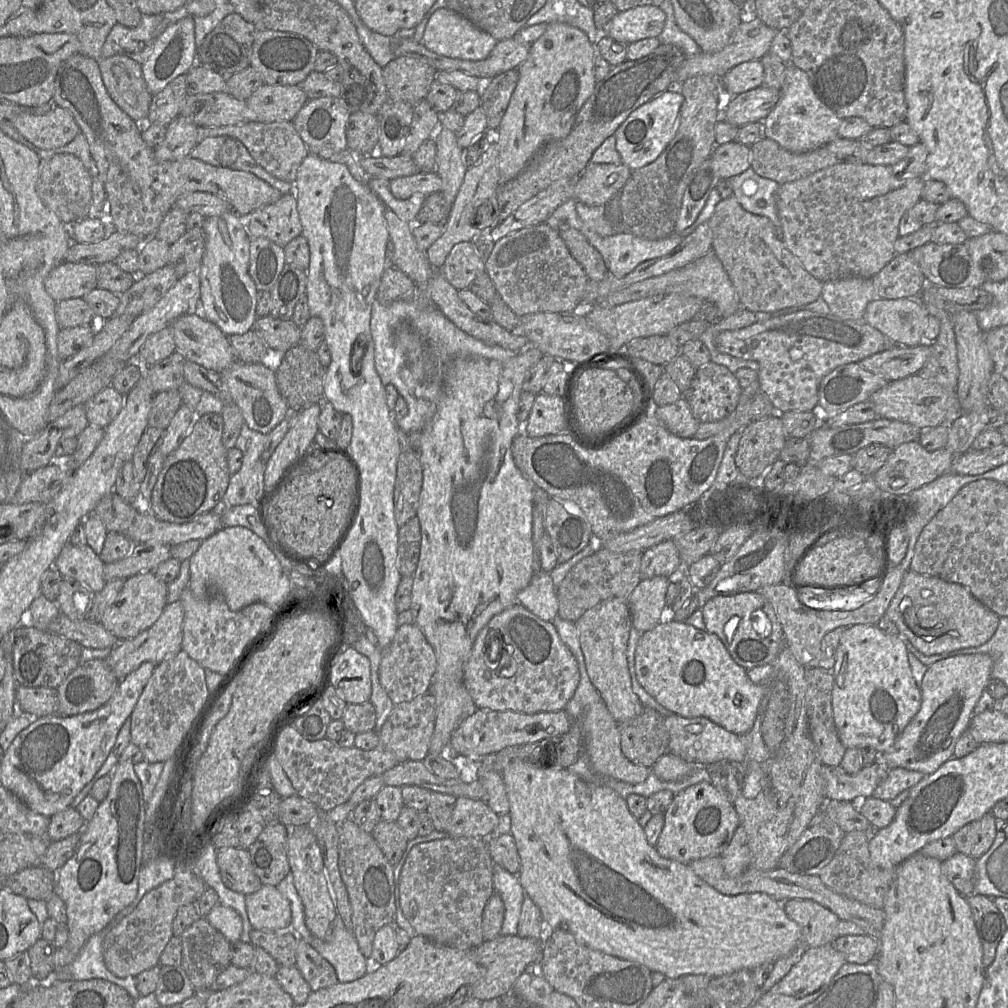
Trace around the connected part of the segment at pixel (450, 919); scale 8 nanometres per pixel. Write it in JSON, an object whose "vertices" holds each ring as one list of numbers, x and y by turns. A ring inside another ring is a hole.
{"vertices":[[453,838,416,844,400,873,400,906,420,936,436,944,474,950,484,939,482,915,494,893,493,860,486,839]]}

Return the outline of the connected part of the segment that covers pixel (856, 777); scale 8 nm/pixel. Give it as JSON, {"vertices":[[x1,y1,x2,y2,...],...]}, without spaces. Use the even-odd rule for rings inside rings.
{"vertices":[[874,763,855,774,849,774,840,765,823,765,821,776,824,780,824,799,851,802,856,807,859,800,872,797,889,770,885,764]]}

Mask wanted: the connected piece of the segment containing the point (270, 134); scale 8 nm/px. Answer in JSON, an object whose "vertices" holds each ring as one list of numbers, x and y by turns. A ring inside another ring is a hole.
{"vertices":[[247,121,237,125,199,127,198,129,198,142,204,138,216,136,227,136,241,141,257,164,274,177,285,182,294,182,302,161,309,154,292,121,271,123]]}

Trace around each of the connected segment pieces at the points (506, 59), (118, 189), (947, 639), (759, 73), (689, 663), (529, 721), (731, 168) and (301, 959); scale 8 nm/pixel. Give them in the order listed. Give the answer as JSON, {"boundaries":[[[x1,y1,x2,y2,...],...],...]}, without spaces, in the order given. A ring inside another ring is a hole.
{"boundaries":[[[516,38,500,40,489,54,493,60,493,77,511,69,517,69,527,58,532,44]],[[80,53,70,56,60,64,56,73,52,102,55,106,70,112,89,144,98,177,106,193,108,219,115,226,115,230,148,239,155,234,175,201,191,192,215,194,226,200,239,216,248,216,254,210,278,201,283,195,279,190,249,172,214,166,191,157,176,161,157,160,154,155,155,147,148,146,142,138,140,124,121,110,110,97,103,83,97,61]],[[911,570,906,572,885,614,925,655,980,646,993,636,1000,618,976,599,967,587]],[[758,60,743,62,731,69,721,81,731,96,755,89,764,82,763,64]],[[664,619,641,633,635,671,642,687,666,709,686,718,708,718,738,736,753,727,764,696,763,687,749,679,717,635,673,619]],[[478,709,465,719,452,733,446,752,457,763,482,760,486,756,495,756,501,750,517,745,536,743,548,738,566,734,571,719,565,710,526,714,514,711,493,711]],[[738,142,716,145,711,155,714,173,720,180,729,180,751,167,750,147]],[[301,938,297,942,295,966,312,991,327,988,339,982,333,966]]]}

